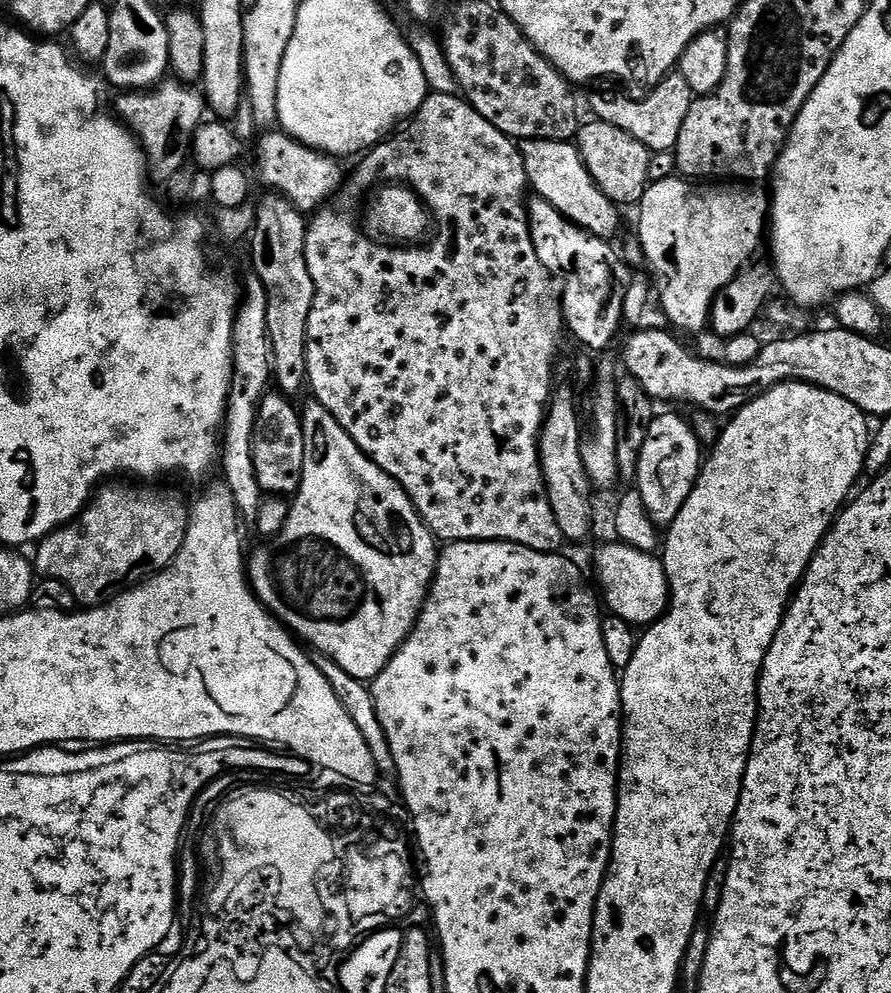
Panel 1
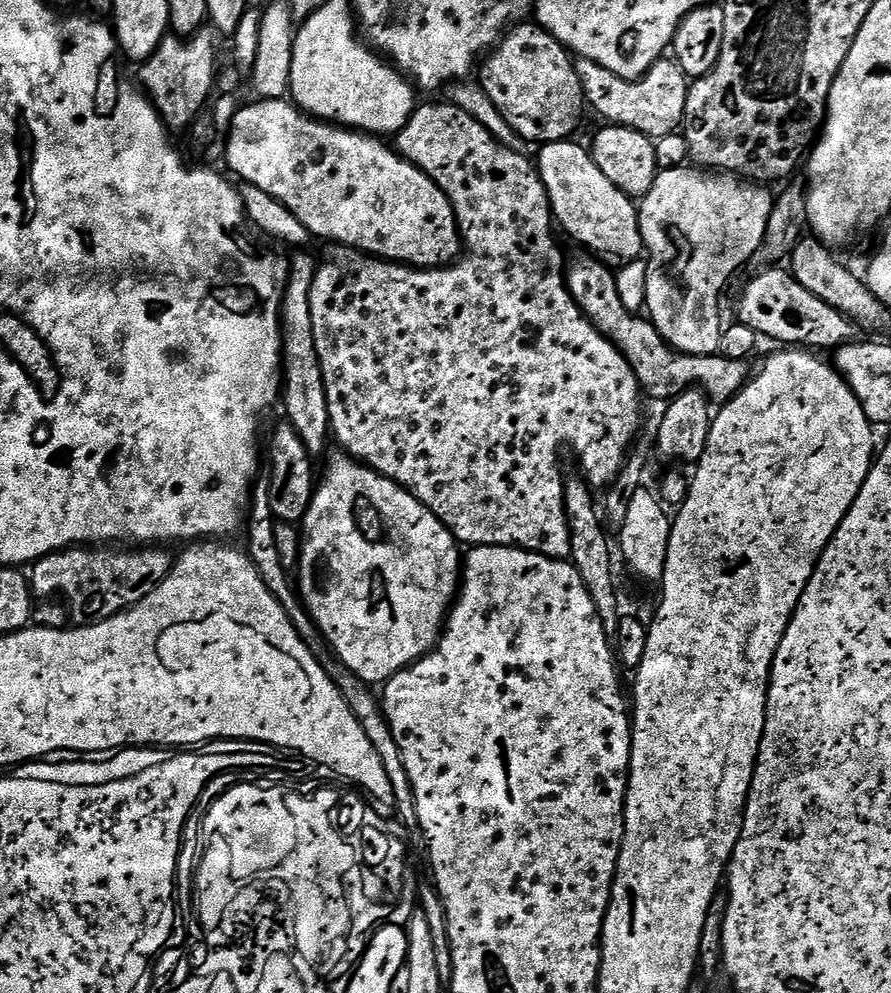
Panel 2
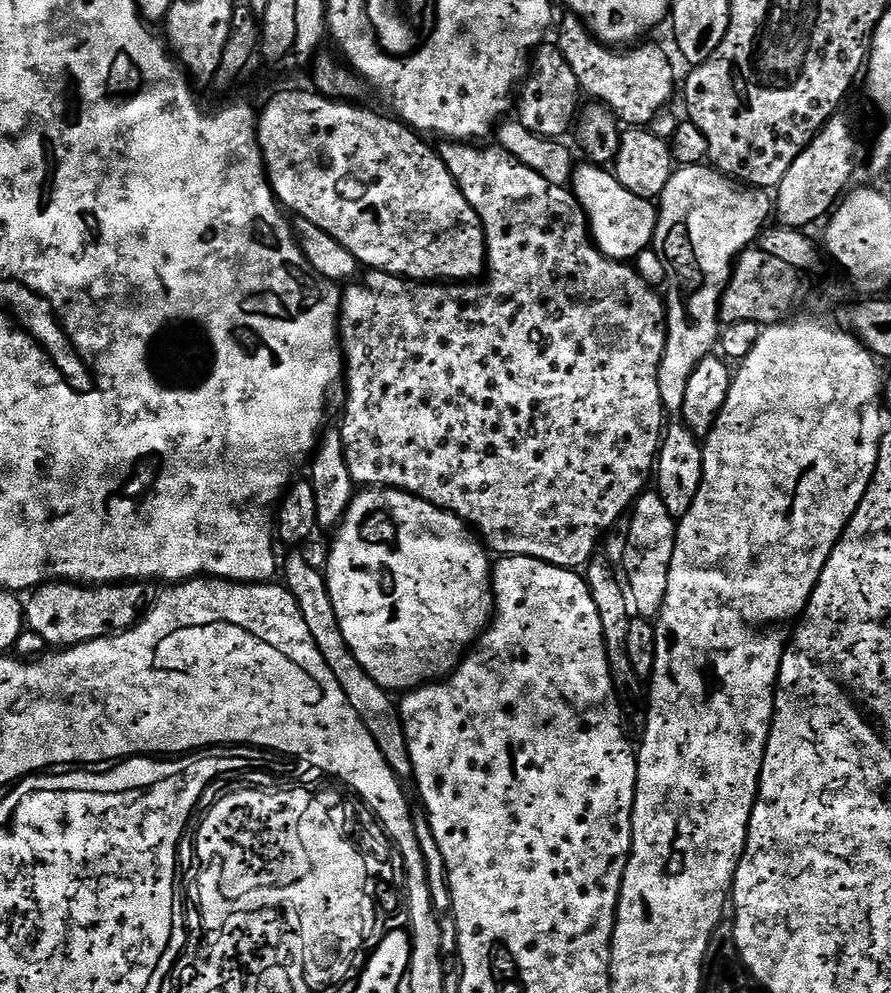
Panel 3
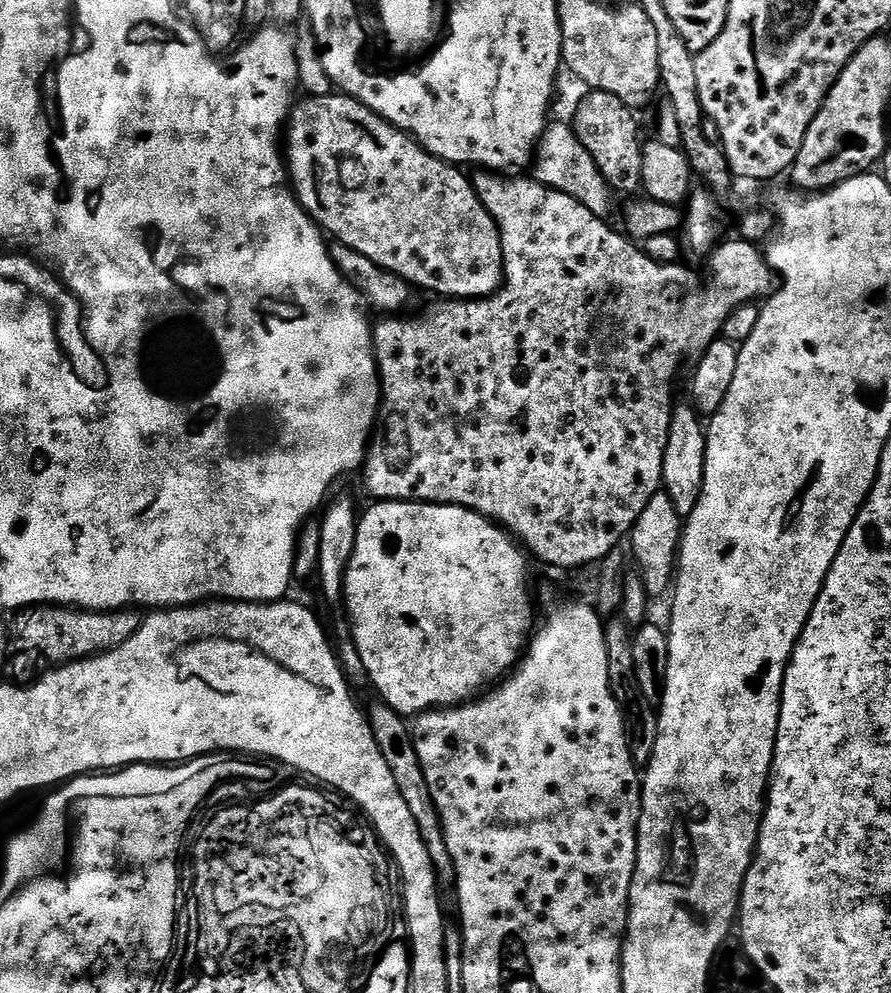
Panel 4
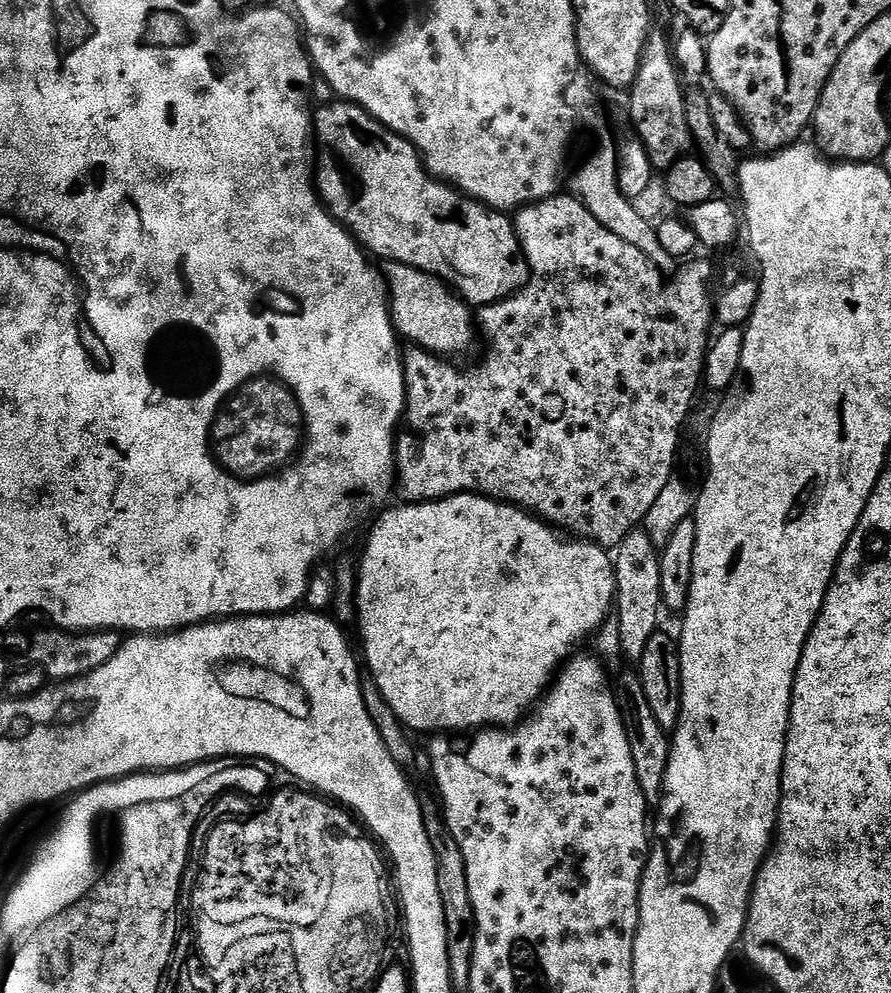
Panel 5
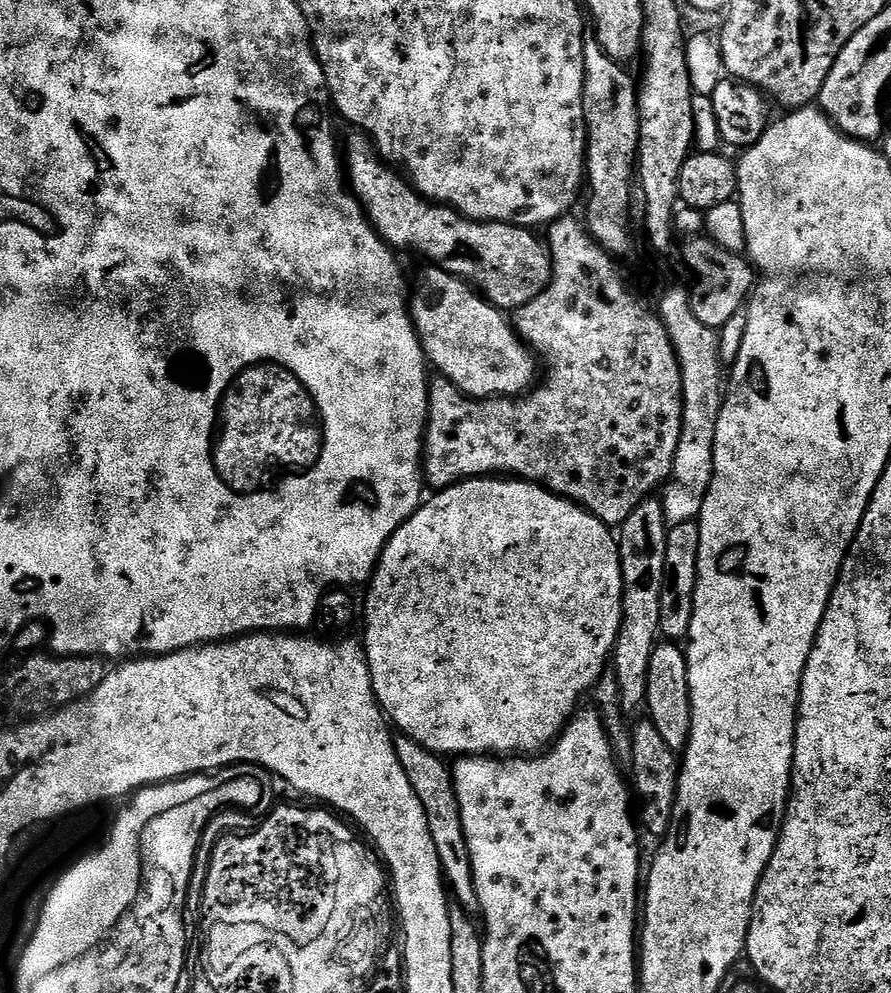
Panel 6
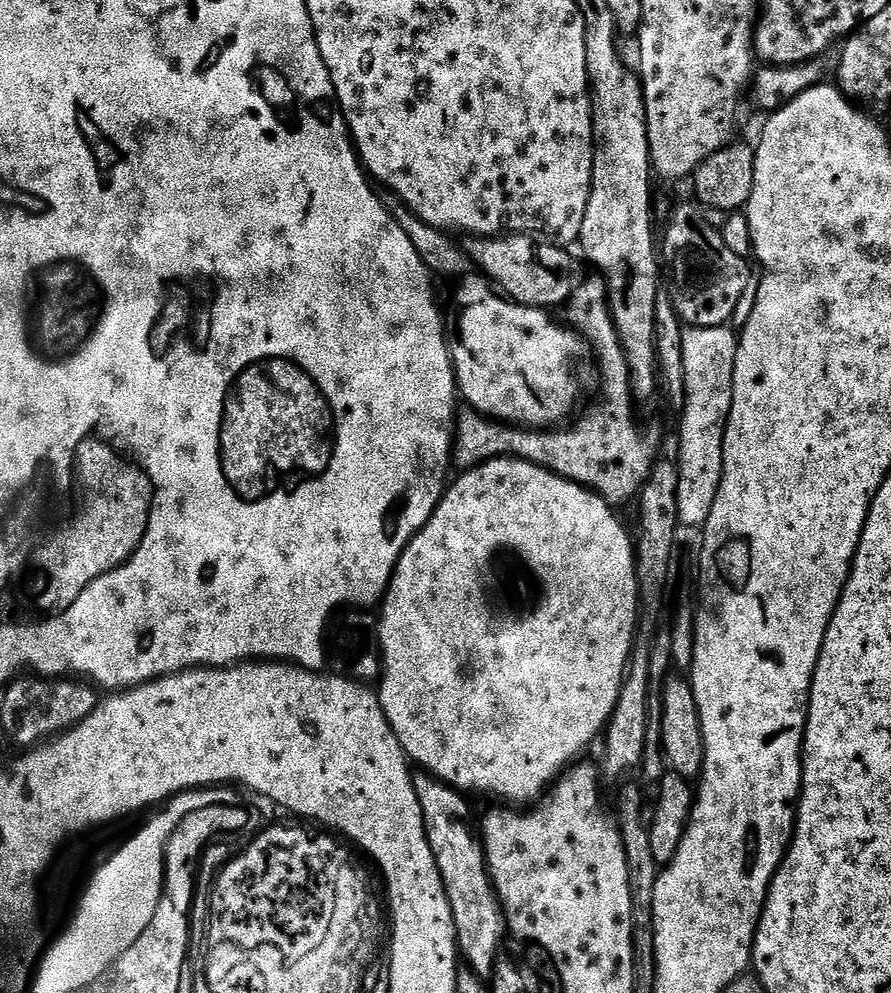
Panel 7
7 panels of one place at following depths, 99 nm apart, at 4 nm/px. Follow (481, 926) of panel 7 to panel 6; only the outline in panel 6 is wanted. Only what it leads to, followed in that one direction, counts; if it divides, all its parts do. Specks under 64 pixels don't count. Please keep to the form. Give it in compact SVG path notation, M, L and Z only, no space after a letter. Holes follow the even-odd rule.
M397 735L393 739L392 745L398 756L398 766L402 766L402 770L406 770L410 790L414 790L418 802L422 802L422 810L426 814L426 822L430 826L430 838L434 838L441 871L445 876L453 899L459 907L467 910L469 914L477 913L479 911L477 891L474 890L469 848L466 846L465 834L461 826L451 769L441 757L437 757L435 752L426 751L423 746L414 742L409 736Z

